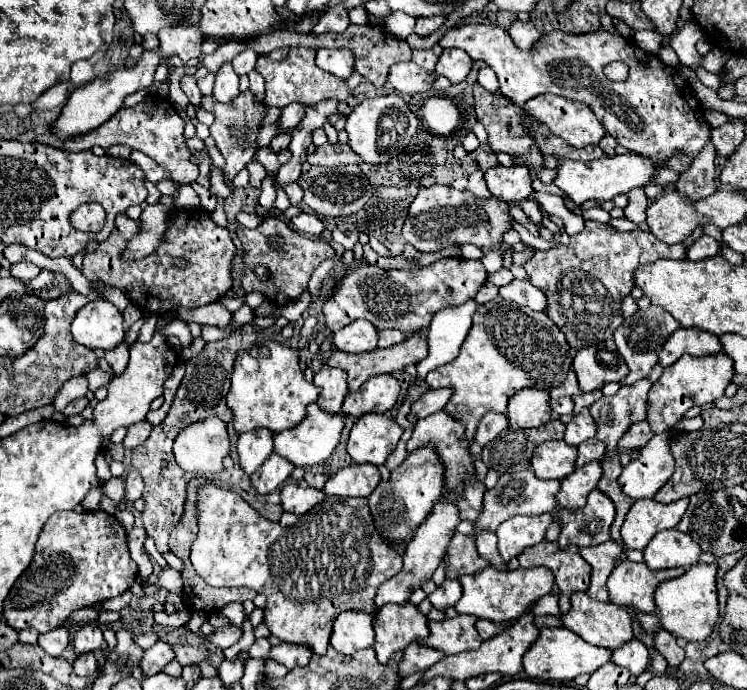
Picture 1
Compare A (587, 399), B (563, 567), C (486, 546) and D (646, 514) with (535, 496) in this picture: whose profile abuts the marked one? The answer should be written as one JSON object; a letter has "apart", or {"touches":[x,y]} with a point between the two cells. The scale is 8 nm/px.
{"A":"apart","B":"apart","C":{"touches":[485,529]},"D":"apart"}

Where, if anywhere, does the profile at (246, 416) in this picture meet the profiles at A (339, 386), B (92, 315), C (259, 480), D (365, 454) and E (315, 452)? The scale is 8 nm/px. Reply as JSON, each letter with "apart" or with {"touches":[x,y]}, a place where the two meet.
{"A":{"touches":[319,390]},"B":"apart","C":"apart","D":"apart","E":{"touches":[300,421]}}

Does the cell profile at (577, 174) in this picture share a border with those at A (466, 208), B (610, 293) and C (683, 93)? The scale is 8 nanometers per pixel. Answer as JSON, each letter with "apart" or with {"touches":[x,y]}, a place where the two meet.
{"A":"apart","B":"apart","C":{"touches":[646,156]}}

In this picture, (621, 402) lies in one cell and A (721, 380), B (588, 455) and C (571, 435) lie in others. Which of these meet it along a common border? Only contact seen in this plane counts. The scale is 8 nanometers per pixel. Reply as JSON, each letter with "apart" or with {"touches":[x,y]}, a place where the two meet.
{"A":{"touches":[647,401]},"B":{"touches":[603,443]},"C":{"touches":[594,420]}}

